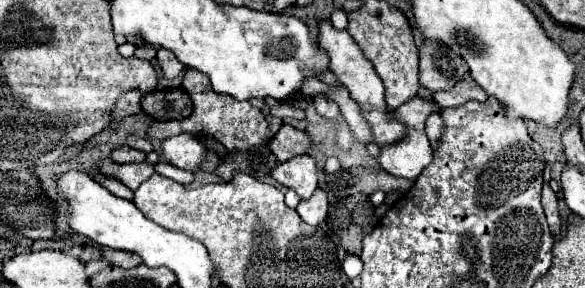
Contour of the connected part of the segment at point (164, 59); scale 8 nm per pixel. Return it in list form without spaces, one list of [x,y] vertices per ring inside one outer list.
[[[158,48],[158,54],[156,54],[156,60],[162,68],[162,74],[164,78],[176,78],[182,70],[184,70],[184,64],[180,60],[176,60],[176,56],[172,56],[170,50],[164,50],[164,48]]]

